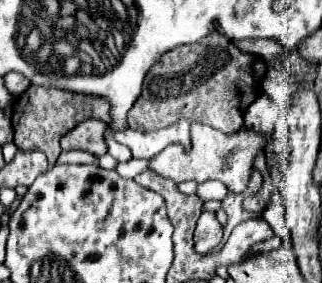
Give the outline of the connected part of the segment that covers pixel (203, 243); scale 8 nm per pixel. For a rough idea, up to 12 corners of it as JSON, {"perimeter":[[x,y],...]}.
{"perimeter":[[203,213],[195,227],[195,251],[219,245],[223,227],[213,213]]}

